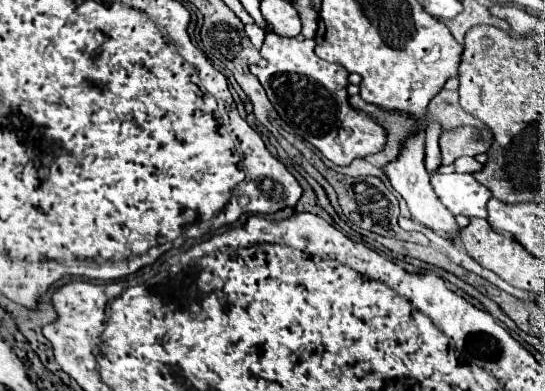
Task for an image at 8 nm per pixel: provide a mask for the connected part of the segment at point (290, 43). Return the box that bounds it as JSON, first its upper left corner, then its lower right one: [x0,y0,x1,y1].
[250,33,386,165]

